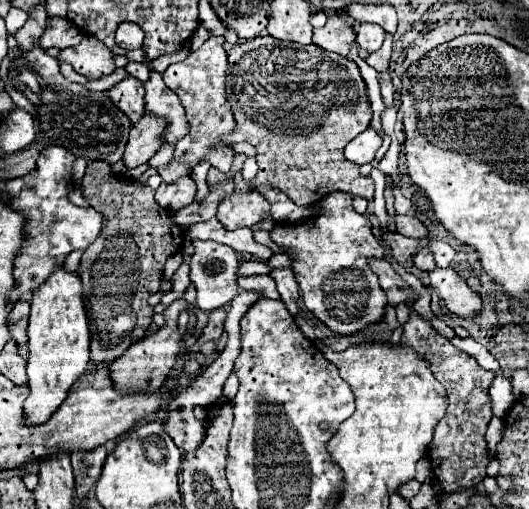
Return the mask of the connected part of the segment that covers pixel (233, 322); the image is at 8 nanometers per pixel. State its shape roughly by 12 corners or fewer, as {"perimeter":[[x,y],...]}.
{"perimeter":[[240,290],[228,310],[222,354],[167,404],[164,429],[184,452],[204,439],[195,406],[222,396],[240,354],[240,318],[260,294]]}

